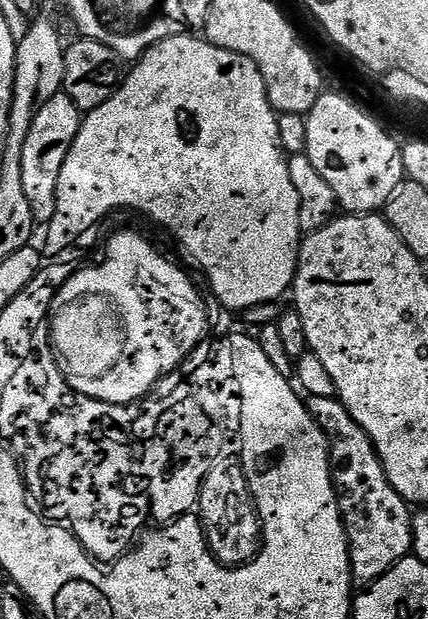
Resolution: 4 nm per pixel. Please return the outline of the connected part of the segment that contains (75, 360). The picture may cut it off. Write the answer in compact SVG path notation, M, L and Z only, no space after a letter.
M117 232L109 240L109 257L102 264L97 264L94 268L82 267L59 289L51 305L51 339L60 363L67 373L69 384L80 396L91 399L102 396L106 400L126 400L128 404L132 404L140 401L143 398L140 396L147 395L156 384L158 387L170 373L177 371L184 360L197 349L198 344L206 339L205 323L208 320L205 304L201 301L196 286L189 281L188 274L179 265L172 264L147 237L140 236L137 232Z

